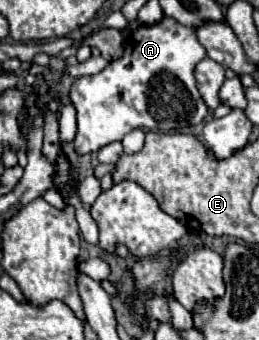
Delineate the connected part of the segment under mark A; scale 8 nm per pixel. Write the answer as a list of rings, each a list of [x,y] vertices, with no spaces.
[[[164,17],[156,25],[140,25],[136,31],[132,31],[124,55],[120,59],[108,63],[108,67],[96,75],[74,79],[70,87],[70,99],[78,111],[78,131],[74,139],[76,155],[86,155],[102,149],[108,143],[122,141],[126,133],[138,127],[150,131],[170,131],[170,129],[182,129],[202,123],[208,115],[208,107],[202,101],[202,95],[196,87],[194,69],[204,57],[206,57],[206,49],[200,45],[196,31],[186,29],[184,25],[178,25],[168,17]]]

